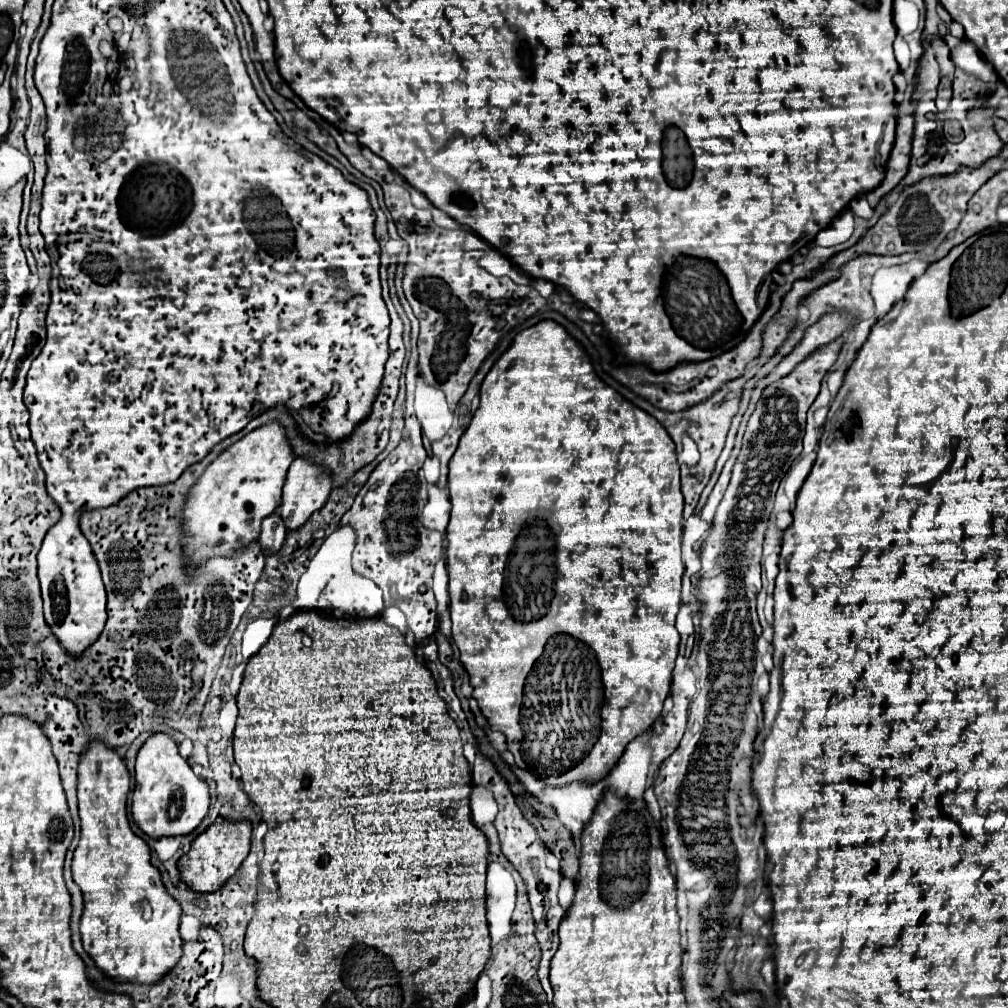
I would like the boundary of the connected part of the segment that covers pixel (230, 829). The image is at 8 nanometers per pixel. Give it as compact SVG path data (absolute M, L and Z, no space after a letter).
M218 818L210 824L200 836L194 838L190 850L178 860L180 878L196 892L214 892L218 890L244 862L250 852L250 836L252 836L252 822L250 820L226 820Z

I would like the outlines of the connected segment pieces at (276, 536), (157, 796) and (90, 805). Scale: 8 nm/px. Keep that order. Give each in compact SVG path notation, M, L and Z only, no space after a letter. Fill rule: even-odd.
M272 512L268 518L264 518L262 532L260 532L260 544L262 544L264 552L278 550L284 542L284 536L286 536L284 520L276 512Z
M164 732L152 734L136 756L136 786L132 794L132 818L140 830L152 838L180 836L192 832L208 814L208 782L194 774L186 758L180 756L178 744Z
M92 742L92 746L88 746L88 754L80 758L78 766L78 808L80 808L82 836L78 848L74 850L72 874L74 882L84 892L84 914L80 922L84 950L90 954L96 966L114 980L154 984L170 968L174 968L178 958L182 956L182 938L178 932L182 910L180 904L164 890L162 874L150 862L148 844L140 836L136 836L130 828L126 814L128 790L130 790L130 772L120 752L108 750L102 742ZM142 900L148 902L150 914L144 914Z

